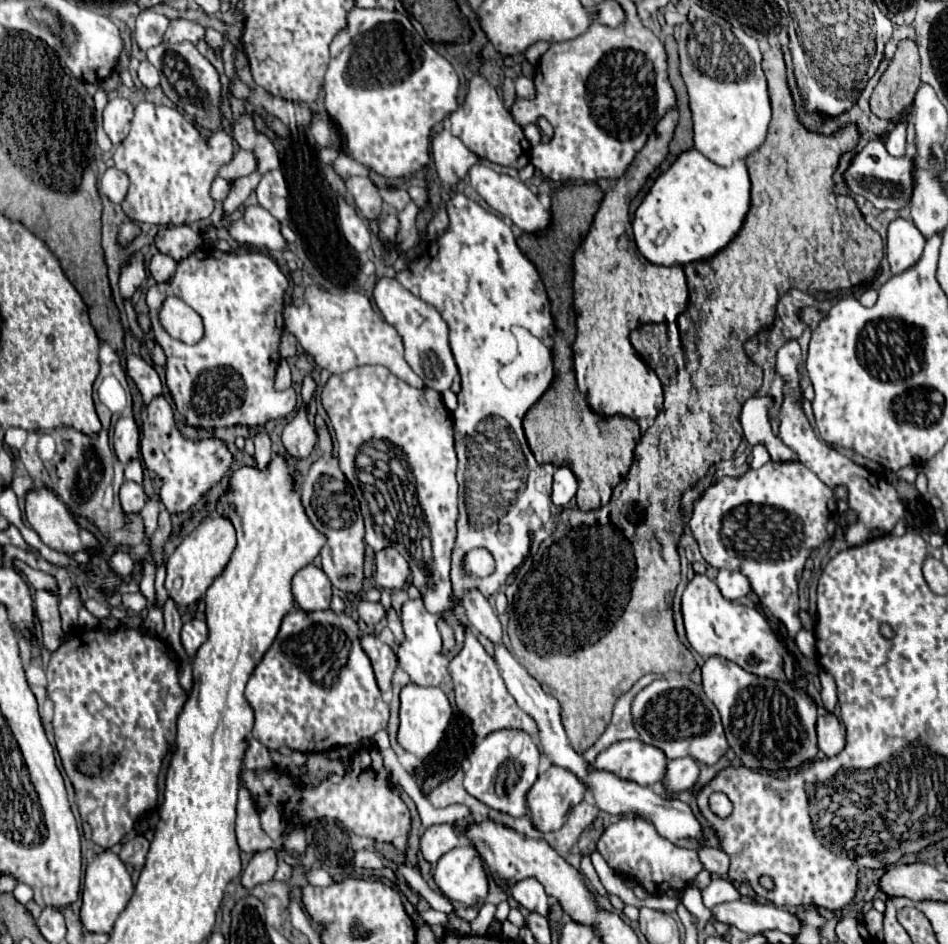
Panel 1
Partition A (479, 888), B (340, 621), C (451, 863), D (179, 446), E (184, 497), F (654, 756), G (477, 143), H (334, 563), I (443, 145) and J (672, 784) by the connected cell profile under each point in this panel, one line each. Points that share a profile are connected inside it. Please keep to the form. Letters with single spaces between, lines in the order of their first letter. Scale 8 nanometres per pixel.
A C
B
D E
F
G
H
I
J

